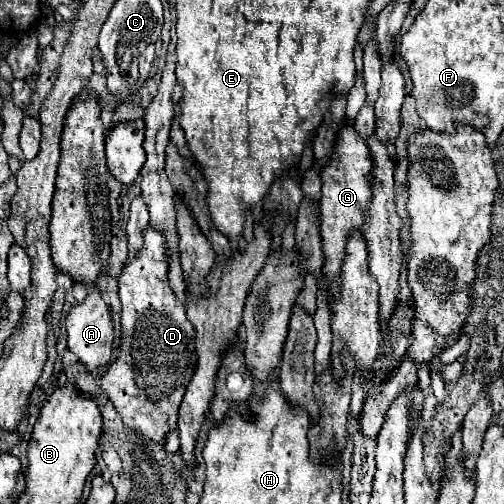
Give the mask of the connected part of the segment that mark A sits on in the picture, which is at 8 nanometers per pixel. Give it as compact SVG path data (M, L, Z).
M91 289L87 299L83 303L77 303L67 315L67 347L79 357L81 363L87 365L89 371L95 371L111 361L113 341L115 341L115 331L113 331L111 309L103 301L101 293L97 289Z

